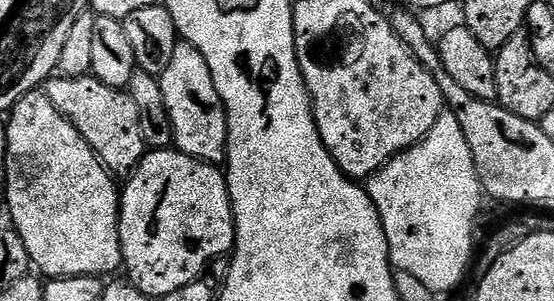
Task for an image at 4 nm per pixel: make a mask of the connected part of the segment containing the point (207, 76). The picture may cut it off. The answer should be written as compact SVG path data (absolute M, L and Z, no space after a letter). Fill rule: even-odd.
M177 42L170 66L158 78L162 101L166 101L166 113L170 113L170 125L174 129L175 150L203 163L223 164L228 150L228 118L222 97L214 89L214 77L210 65L206 65L206 57L198 53L193 43Z

